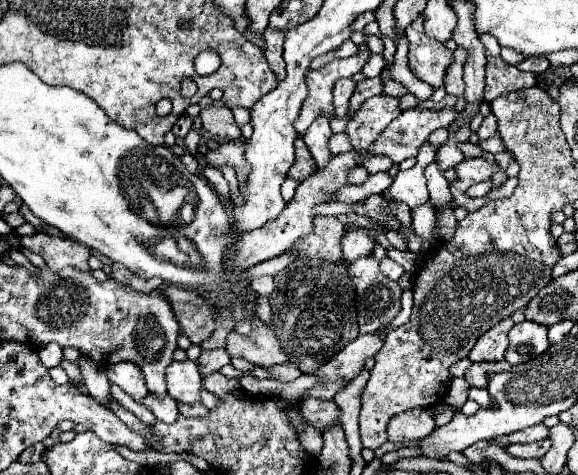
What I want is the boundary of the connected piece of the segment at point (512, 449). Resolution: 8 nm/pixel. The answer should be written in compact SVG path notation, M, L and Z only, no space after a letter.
M539 440L531 444L511 444L507 446L507 452L515 458L543 458L549 448L551 448L551 440Z

